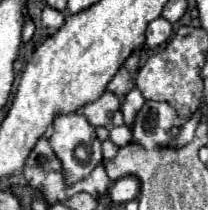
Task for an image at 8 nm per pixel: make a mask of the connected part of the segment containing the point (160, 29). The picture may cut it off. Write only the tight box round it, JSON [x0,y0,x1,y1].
[144,17,174,49]

